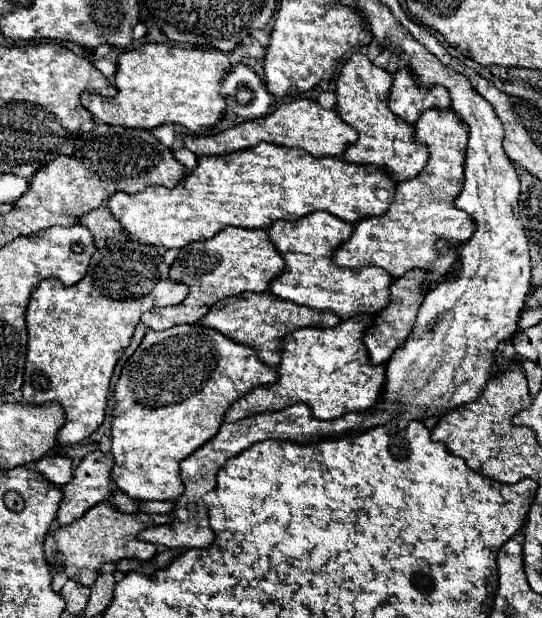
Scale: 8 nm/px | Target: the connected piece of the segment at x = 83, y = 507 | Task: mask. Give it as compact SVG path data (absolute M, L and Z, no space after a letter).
M93 451L75 467L73 481L63 487L63 501L59 505L57 523L61 527L79 519L87 509L97 505L99 501L111 499L115 491L111 481L113 455L103 451Z

